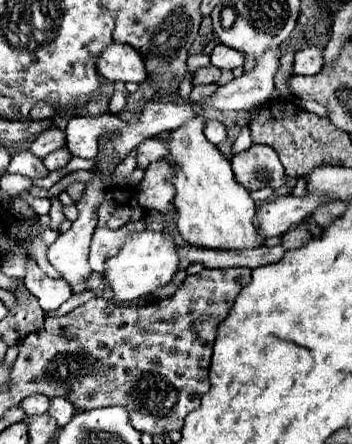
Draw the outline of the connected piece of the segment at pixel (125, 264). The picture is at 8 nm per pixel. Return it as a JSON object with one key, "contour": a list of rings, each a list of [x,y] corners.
{"contour":[[[145,230],[139,234],[131,234],[117,256],[107,260],[105,280],[109,282],[115,300],[135,300],[147,294],[153,294],[157,288],[171,282],[171,278],[179,270],[179,256],[177,244],[171,234],[167,232],[153,232]]]}

